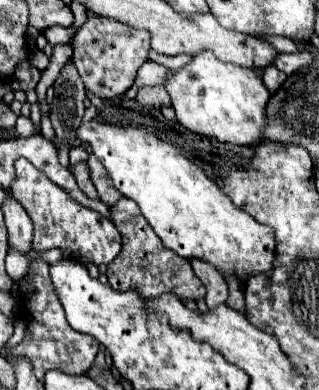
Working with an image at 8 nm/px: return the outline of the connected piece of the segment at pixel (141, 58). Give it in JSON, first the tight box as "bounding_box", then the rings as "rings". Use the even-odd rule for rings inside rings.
{"bounding_box":[72,16,152,100],"rings":[[[90,16],[72,38],[72,48],[74,48],[72,62],[78,68],[84,86],[104,100],[124,94],[134,84],[140,66],[148,60],[152,50],[150,32],[130,28],[120,20],[104,16]]]}

